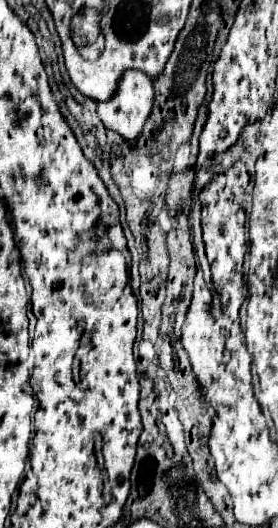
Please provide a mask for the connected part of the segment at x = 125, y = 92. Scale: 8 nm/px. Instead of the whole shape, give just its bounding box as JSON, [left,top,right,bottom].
[97,71,155,145]

